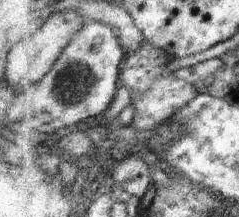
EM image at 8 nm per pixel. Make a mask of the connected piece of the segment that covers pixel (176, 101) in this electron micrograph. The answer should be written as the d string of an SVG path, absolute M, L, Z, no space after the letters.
M143 41L141 46L127 56L122 72L121 84L131 93L131 105L134 107L131 125L140 132L155 130L165 124L180 109L192 102L202 91L191 79L175 79L167 69L167 63L171 60L167 52L154 48L149 42Z

